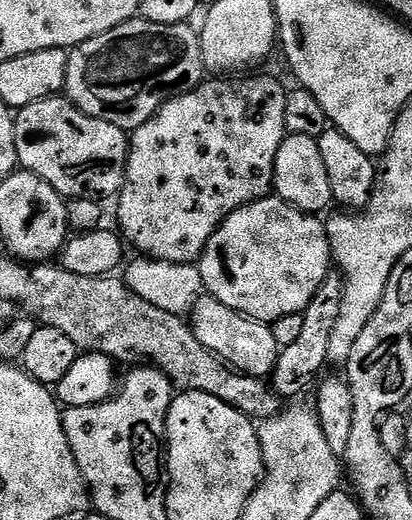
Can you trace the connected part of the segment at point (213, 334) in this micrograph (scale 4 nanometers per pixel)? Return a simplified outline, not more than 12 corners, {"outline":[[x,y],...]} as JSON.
{"outline":[[205,293],[193,307],[199,345],[234,371],[272,376],[270,324]]}

